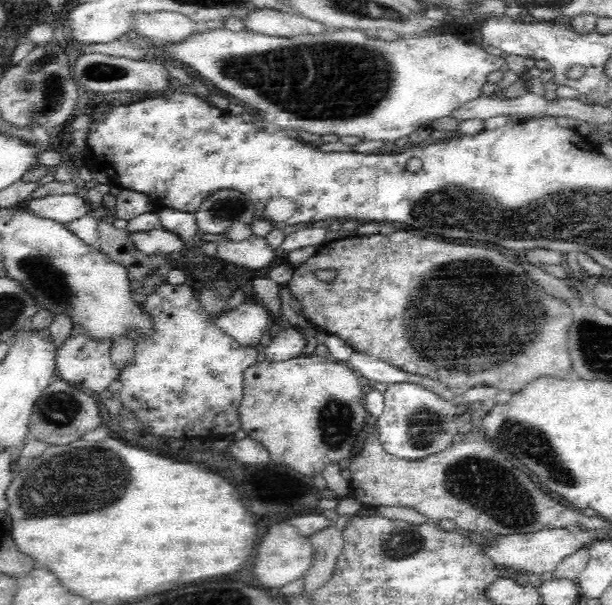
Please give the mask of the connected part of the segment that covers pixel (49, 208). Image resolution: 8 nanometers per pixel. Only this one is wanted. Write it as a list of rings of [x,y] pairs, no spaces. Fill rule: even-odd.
[[[57,194],[41,198],[30,198],[27,207],[38,217],[53,219],[67,226],[94,211],[88,201],[75,194]]]

